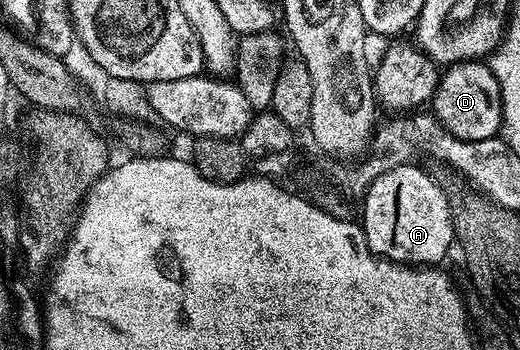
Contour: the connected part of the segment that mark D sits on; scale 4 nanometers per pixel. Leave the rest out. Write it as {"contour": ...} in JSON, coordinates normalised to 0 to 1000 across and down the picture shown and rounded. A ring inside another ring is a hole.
{"contour":[[[921,169],[879,174],[873,186],[858,189],[825,300],[846,354],[888,403],[940,397],[962,377],[967,354],[967,286],[960,240],[942,183]]]}

